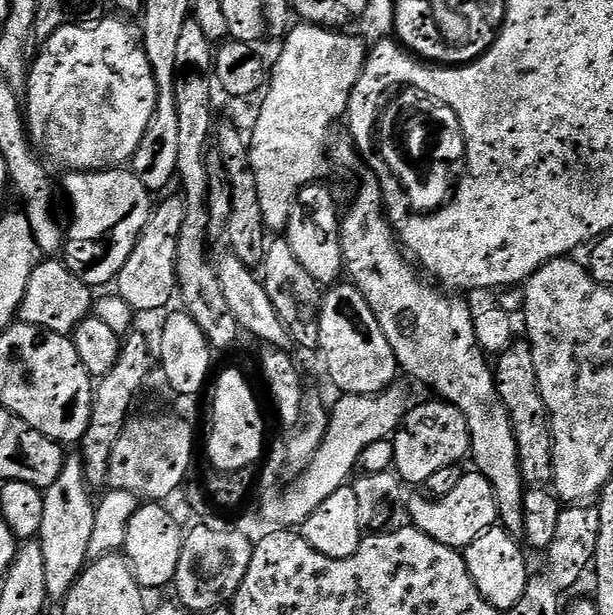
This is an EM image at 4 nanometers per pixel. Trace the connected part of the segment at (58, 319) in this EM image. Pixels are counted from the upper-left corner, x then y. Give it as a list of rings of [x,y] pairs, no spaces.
[[[45,259],[33,268],[31,271],[31,279],[27,279],[27,291],[23,295],[23,303],[21,304],[19,317],[24,324],[37,325],[41,329],[46,329],[52,333],[72,335],[79,327],[79,323],[83,323],[83,319],[90,316],[94,305],[94,290],[90,286],[85,285],[83,279],[76,277],[60,260]]]

